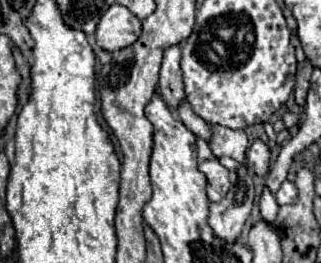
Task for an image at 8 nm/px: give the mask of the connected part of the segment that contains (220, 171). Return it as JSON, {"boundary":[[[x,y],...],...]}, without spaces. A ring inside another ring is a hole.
{"boundary":[[[203,161],[199,163],[199,169],[207,175],[207,181],[209,181],[207,185],[209,201],[221,201],[231,187],[229,171],[219,161]]]}

